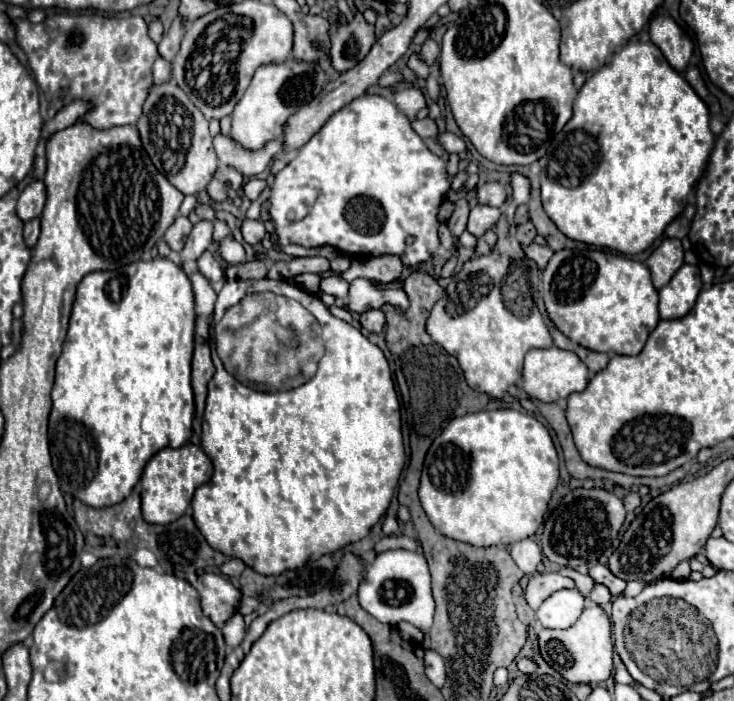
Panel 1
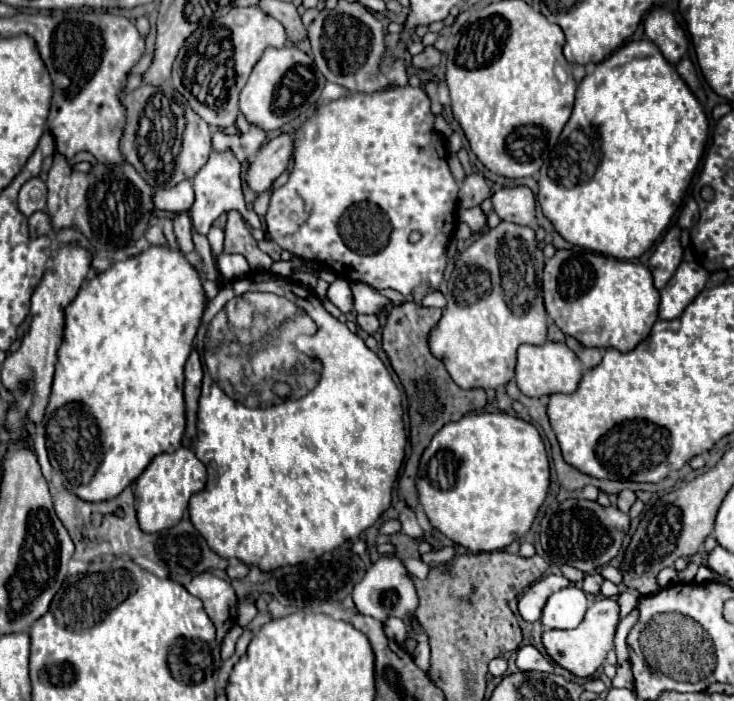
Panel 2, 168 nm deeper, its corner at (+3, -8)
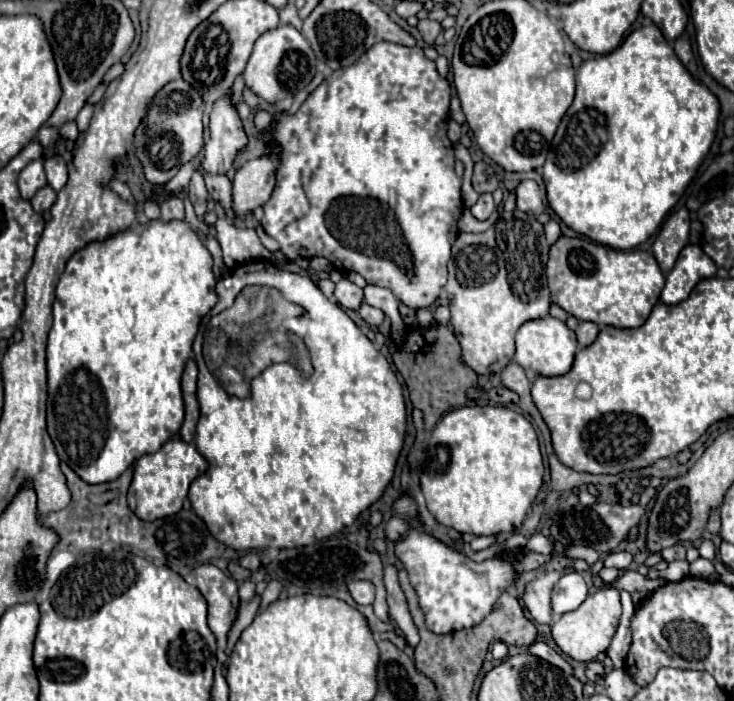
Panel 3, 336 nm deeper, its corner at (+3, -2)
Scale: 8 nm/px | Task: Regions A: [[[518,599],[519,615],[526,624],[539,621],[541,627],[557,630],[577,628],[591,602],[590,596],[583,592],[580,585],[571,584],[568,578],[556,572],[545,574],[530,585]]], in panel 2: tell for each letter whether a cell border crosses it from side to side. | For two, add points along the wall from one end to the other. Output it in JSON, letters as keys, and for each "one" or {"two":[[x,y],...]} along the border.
{"A":{"two":[[572,584],[555,591],[547,599],[541,609],[539,620]]}}

